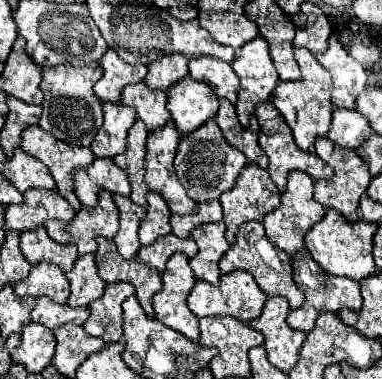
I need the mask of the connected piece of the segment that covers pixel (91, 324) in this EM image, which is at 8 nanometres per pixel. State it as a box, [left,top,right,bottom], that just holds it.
[83,282,135,344]

